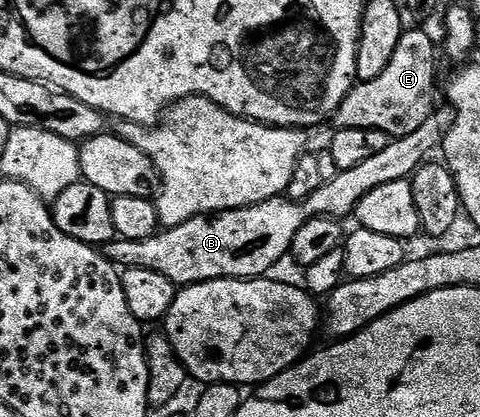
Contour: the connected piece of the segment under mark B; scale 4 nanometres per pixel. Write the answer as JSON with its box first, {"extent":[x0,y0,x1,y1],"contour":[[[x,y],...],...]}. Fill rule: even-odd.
{"extent":[104,107,453,287],"contour":[[[448,107],[434,108],[433,114],[411,135],[390,140],[383,151],[371,155],[359,167],[334,172],[315,195],[302,203],[291,201],[288,196],[272,197],[258,205],[242,209],[228,209],[218,213],[204,213],[179,223],[173,229],[162,228],[151,239],[114,239],[104,246],[106,259],[118,267],[134,269],[143,267],[147,271],[159,271],[167,275],[179,287],[198,285],[201,281],[218,281],[224,277],[261,279],[268,269],[273,269],[292,250],[295,231],[311,217],[345,216],[356,210],[363,198],[371,195],[375,187],[386,183],[409,181],[420,165],[426,164],[433,152],[440,150],[445,136],[453,126],[453,110]]]}

